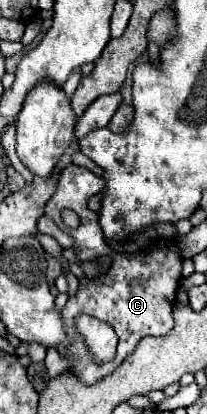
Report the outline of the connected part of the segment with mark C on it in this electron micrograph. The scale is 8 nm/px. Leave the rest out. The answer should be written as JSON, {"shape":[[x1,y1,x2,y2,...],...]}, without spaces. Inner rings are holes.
{"shape":[[173,240,159,242,159,246,139,252,139,254,117,254,113,256,113,266,103,278,81,282,79,292,67,300,61,316,65,324,65,332,69,336,69,346,57,348,59,354,71,360,69,372,85,385,93,385,98,380,111,374,125,356,137,346,137,342,145,336,159,336,167,334,173,328,173,306,175,306,175,292,181,280,183,262,179,258,177,246],[89,314,113,326,117,334,117,356,107,364,93,364,81,336,75,330,75,316]]}

